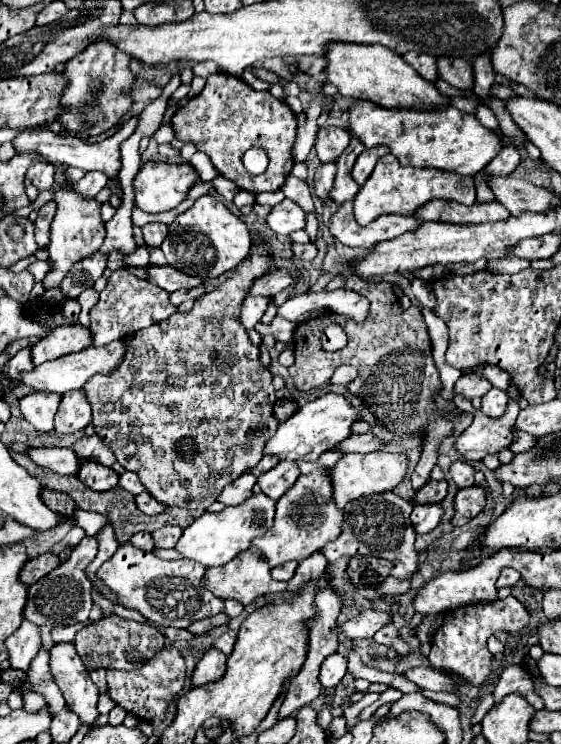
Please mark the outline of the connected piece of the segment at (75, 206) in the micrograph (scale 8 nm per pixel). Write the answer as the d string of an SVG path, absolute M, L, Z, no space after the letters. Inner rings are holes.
M53 163L53 166L55 168L53 184L55 189L54 201L57 209L50 227L48 253L50 253L50 263L54 265L54 269L44 279L44 287L46 289L52 289L52 287L60 285L60 281L70 271L70 267L74 263L82 261L84 257L90 257L92 253L96 253L100 249L104 237L106 237L106 229L104 229L102 219L100 219L100 205L102 203L98 203L96 199L84 199L80 193L76 193L72 189L70 179L64 175L66 165Z

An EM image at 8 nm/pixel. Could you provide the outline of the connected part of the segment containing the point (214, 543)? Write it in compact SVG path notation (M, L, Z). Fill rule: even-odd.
M264 493L252 495L242 505L224 507L224 511L220 511L220 513L208 513L206 511L190 527L184 529L184 535L180 537L180 541L176 545L176 551L180 555L188 557L188 559L194 559L194 561L202 563L204 567L226 565L238 553L246 551L256 537L262 537L272 527L274 513L276 513L276 501L272 501Z

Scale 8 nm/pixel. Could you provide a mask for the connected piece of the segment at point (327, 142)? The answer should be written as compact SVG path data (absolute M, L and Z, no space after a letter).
M338 127L320 129L316 135L316 145L314 145L318 159L322 163L334 163L344 153L344 149L348 147L348 143L350 143L348 137L350 137L348 131L338 129Z

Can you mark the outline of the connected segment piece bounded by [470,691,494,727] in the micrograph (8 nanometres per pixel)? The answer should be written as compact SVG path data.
M488 691L488 693L484 693L484 697L482 697L482 701L480 701L480 705L478 705L478 709L476 709L476 713L474 713L474 717L472 717L472 723L470 723L470 727L474 727L474 725L478 725L480 721L482 721L482 717L492 709L492 705L494 705L494 697L492 697L492 693Z

